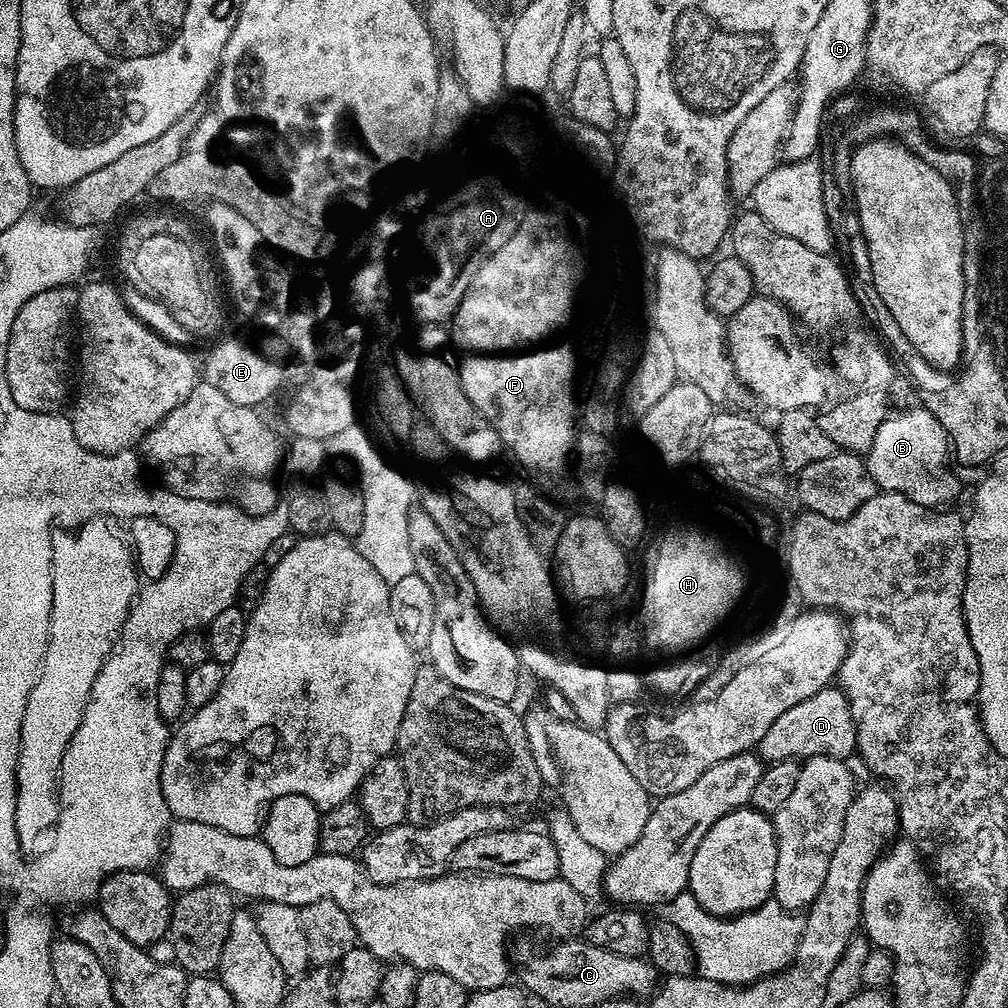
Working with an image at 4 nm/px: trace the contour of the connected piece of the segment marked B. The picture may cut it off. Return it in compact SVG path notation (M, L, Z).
M912 406L907 410L897 411L889 416L882 426L878 426L878 434L874 434L872 449L866 454L868 473L877 489L885 492L900 492L906 498L918 502L918 506L943 509L960 492L960 480L948 469L948 456L950 460L950 441L942 422L934 418L927 408Z

